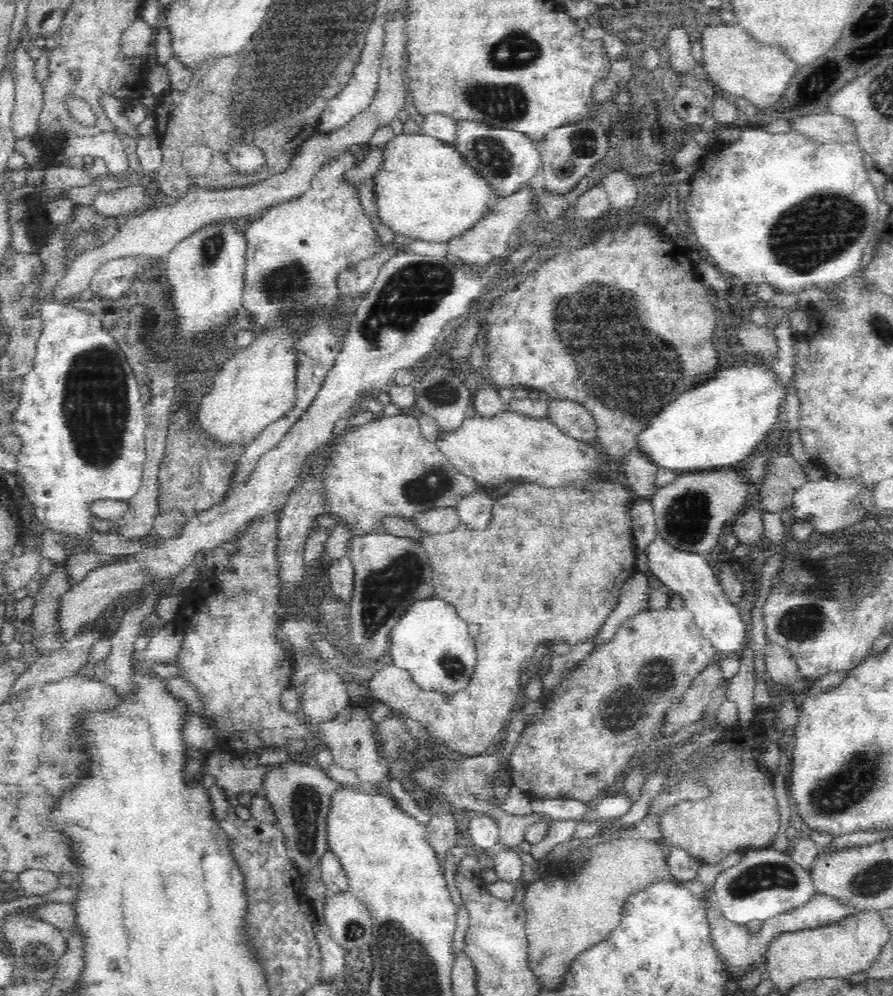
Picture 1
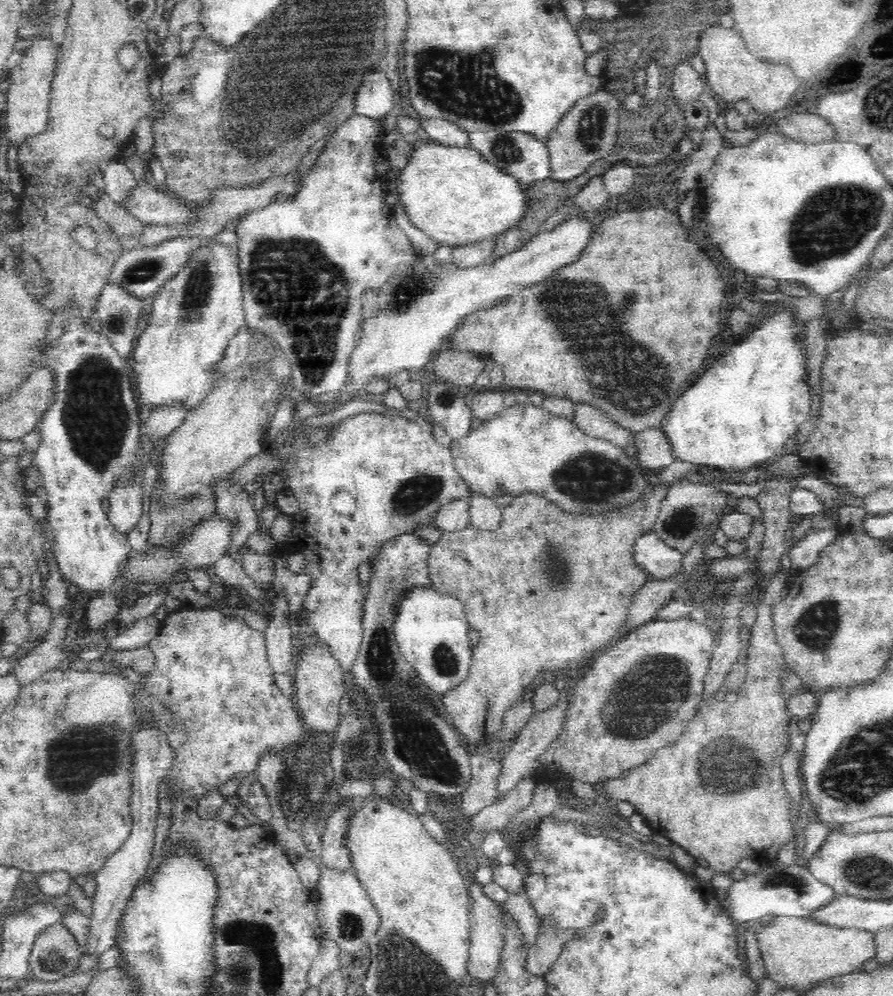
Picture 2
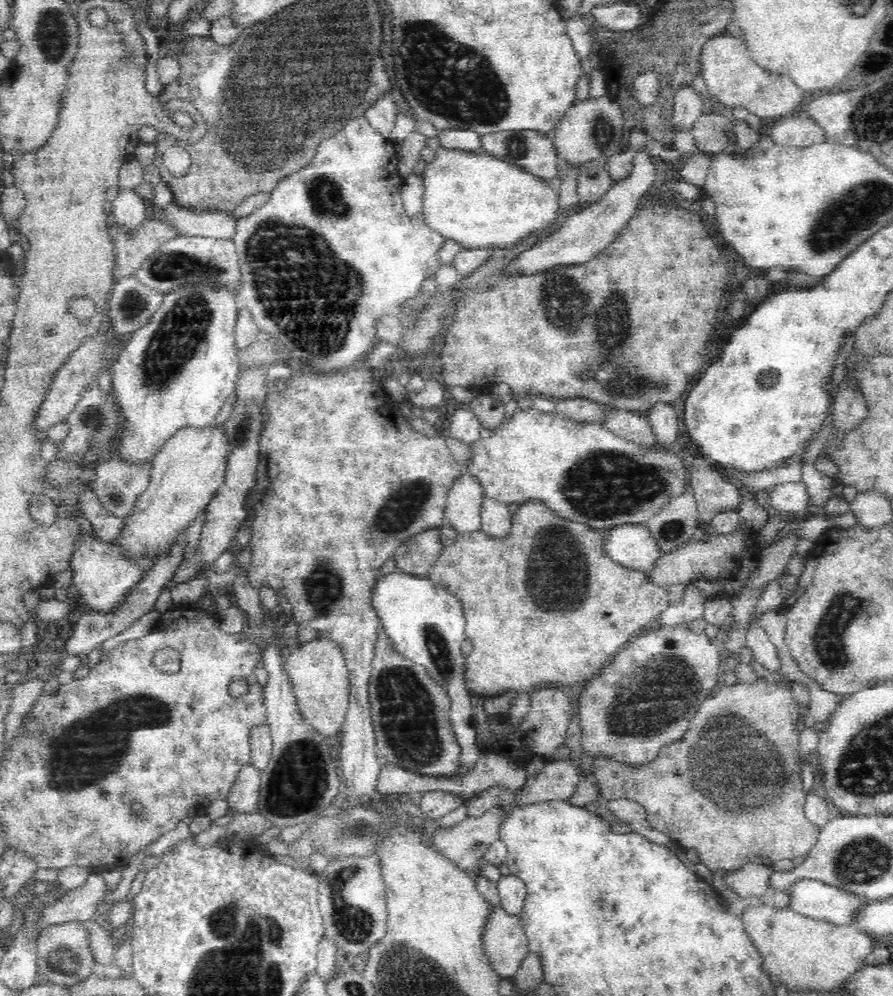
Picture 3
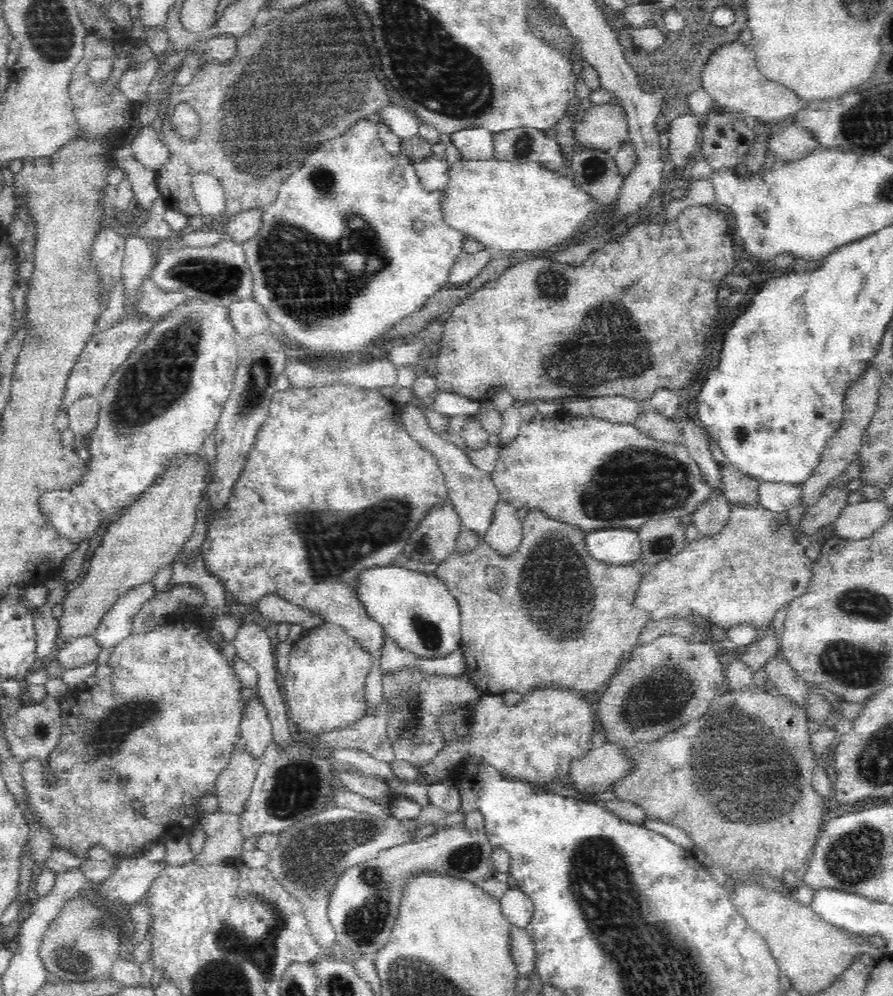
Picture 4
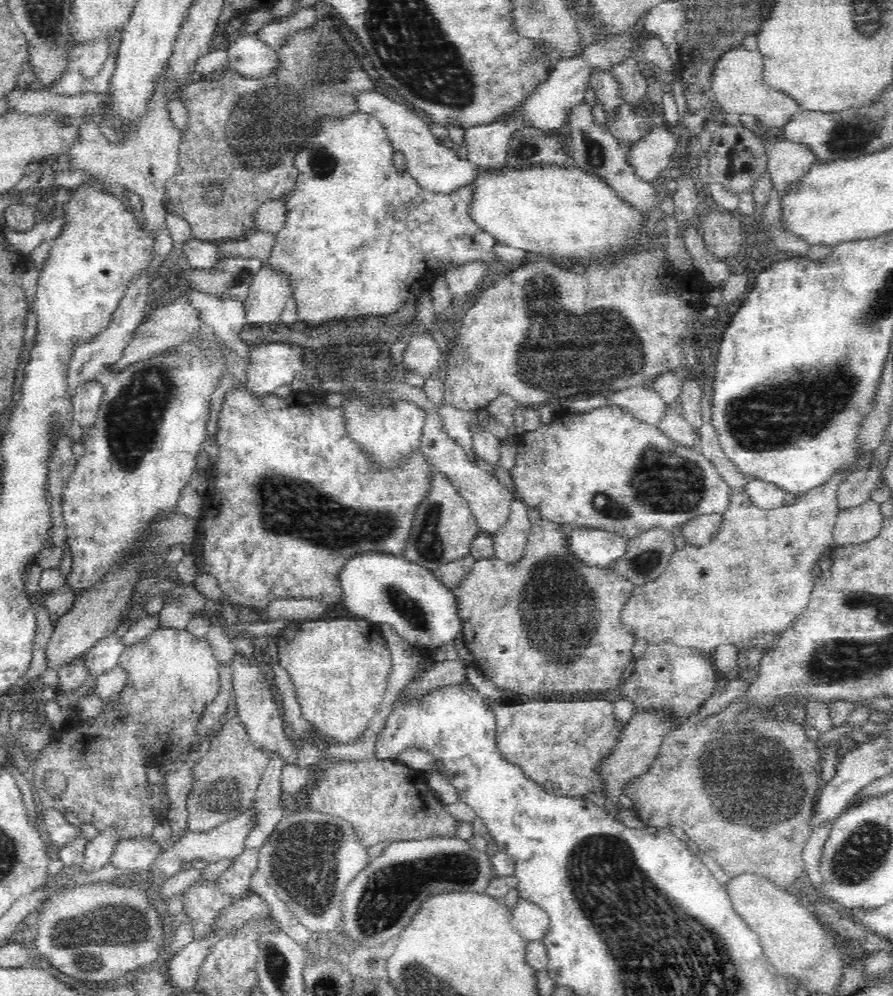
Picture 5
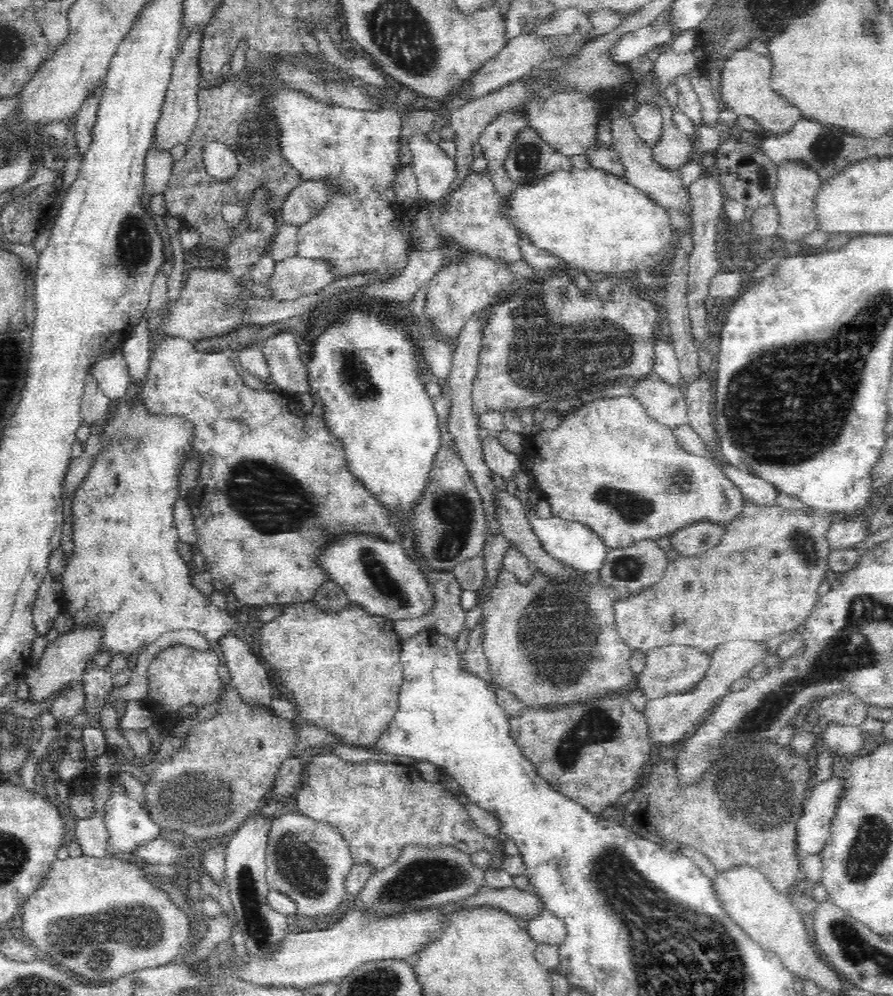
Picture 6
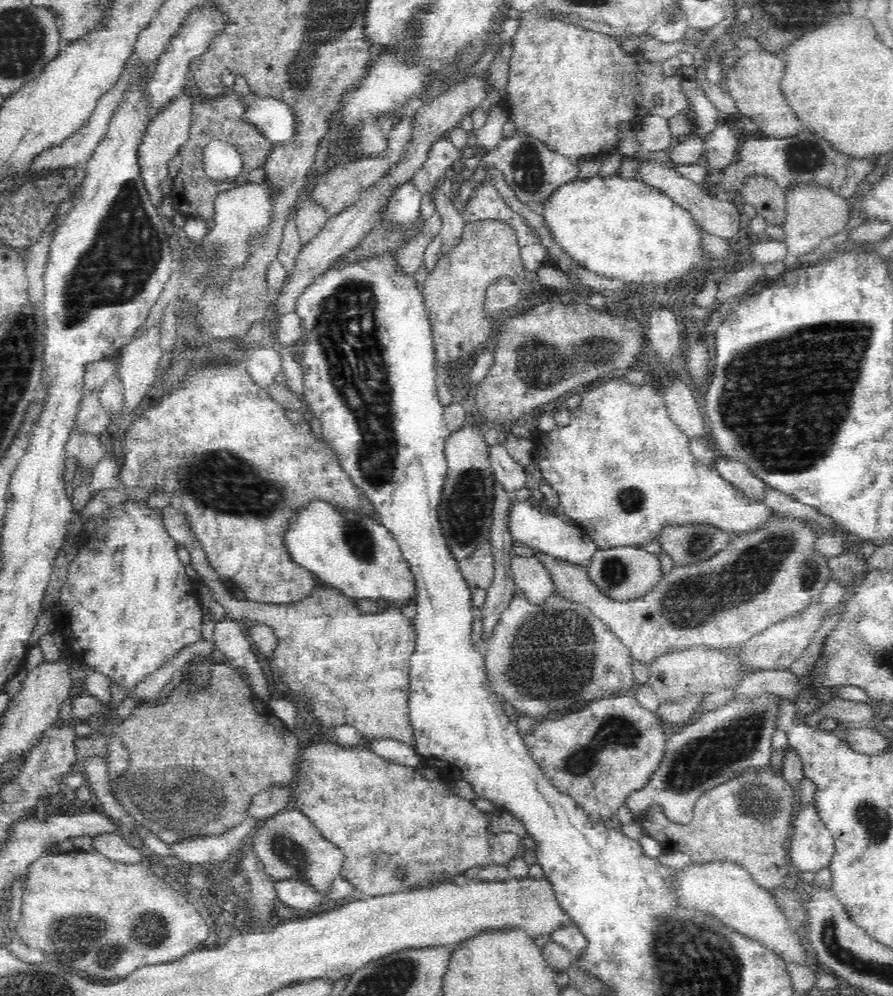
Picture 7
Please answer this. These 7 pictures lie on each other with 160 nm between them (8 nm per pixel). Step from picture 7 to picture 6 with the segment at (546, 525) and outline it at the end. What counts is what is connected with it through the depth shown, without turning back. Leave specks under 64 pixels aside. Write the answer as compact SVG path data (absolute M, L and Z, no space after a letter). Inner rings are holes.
M526 509L526 516L545 552L556 561L572 569L593 575L604 567L611 548L600 539L596 532L590 530L590 527L581 522L566 521L558 517L541 518L536 510L529 512L529 509Z

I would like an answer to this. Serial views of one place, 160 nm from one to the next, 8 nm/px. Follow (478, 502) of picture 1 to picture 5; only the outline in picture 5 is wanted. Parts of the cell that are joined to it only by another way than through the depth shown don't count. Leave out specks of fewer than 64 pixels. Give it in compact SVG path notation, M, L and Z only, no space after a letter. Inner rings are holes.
M521 500L510 503L508 520L492 536L494 538L494 557L504 563L518 562L524 554L530 534L528 508Z

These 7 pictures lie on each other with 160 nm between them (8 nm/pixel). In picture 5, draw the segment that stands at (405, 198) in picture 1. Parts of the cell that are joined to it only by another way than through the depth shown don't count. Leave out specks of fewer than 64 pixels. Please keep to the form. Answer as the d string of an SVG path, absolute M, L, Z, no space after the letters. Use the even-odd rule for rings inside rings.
M554 165L478 168L467 216L497 245L562 258L621 254L645 238L642 211L618 199L606 182L579 168Z

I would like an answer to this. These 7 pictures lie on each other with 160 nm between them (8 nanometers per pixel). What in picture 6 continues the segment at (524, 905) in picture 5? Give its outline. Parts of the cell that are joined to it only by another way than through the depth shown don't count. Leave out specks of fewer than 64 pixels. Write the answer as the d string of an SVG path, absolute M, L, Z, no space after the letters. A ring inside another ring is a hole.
M542 908L526 922L530 938L537 944L558 944L565 937L561 918Z

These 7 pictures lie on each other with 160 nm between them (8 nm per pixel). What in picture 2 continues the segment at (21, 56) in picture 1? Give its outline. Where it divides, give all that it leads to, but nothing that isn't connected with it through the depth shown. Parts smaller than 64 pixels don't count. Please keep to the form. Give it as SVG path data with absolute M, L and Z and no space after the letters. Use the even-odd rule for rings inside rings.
M34 37L28 50L18 61L18 66L10 72L10 86L7 93L7 130L6 137L10 144L19 146L32 135L42 134L48 126L48 109L51 94L52 78L58 58L58 44L50 37Z

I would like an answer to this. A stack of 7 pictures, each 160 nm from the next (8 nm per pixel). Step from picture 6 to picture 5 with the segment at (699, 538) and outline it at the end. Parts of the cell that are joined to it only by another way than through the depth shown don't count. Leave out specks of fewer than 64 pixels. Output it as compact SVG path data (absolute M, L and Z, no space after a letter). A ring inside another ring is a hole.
M714 511L710 514L699 514L680 526L678 532L684 536L687 544L706 546L720 530L723 514Z

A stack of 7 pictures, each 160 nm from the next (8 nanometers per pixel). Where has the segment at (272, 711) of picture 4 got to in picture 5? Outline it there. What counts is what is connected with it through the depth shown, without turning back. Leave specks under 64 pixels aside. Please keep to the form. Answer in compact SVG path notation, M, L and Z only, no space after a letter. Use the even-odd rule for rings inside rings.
M278 751L271 753L268 766L252 804L252 809L257 812L258 825L254 825L252 832L248 834L244 849L260 850L266 839L276 830L280 820L286 815L279 801L282 768L286 764L287 762L281 753Z

